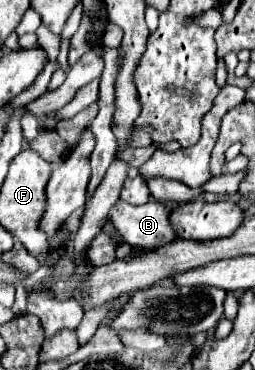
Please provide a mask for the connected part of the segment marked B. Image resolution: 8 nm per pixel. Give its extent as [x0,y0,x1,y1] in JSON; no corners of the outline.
[109,199,177,249]

